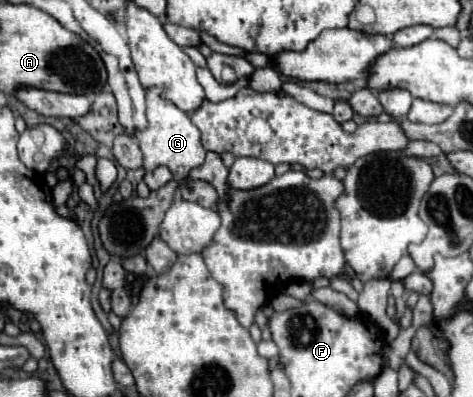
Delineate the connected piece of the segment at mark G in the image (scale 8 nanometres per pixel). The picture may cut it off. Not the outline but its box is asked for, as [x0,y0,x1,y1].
[136,89,206,179]

